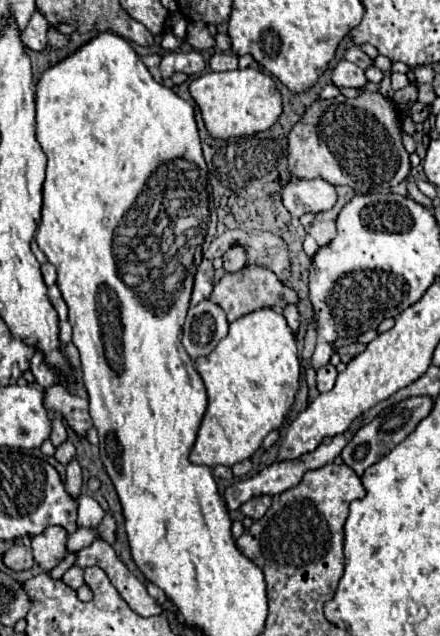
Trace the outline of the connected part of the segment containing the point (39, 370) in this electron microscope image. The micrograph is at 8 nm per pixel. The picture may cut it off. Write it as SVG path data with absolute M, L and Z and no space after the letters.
M37 352L37 354L31 358L31 372L33 372L37 384L43 386L43 388L49 388L49 384L53 384L53 380L55 380L55 372L53 372L53 368L49 368L49 366L45 364L41 352Z

